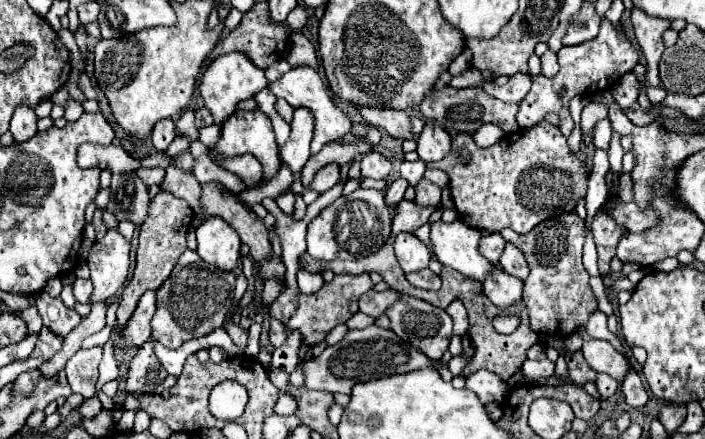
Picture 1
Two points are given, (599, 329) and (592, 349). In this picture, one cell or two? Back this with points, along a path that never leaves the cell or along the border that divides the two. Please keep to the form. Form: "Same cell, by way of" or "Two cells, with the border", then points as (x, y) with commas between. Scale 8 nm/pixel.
Two cells, with the border (584, 327), (585, 332), (589, 336), (607, 340), (619, 352), (626, 355)

